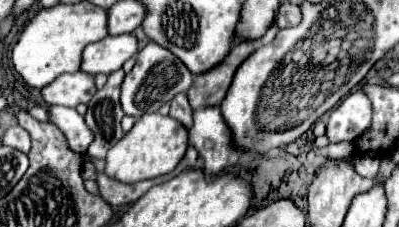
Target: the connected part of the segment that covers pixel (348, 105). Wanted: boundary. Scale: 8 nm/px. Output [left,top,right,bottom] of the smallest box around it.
[327,89,371,143]

